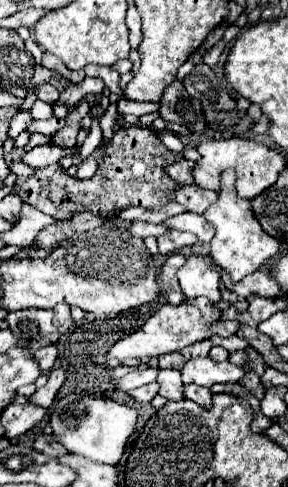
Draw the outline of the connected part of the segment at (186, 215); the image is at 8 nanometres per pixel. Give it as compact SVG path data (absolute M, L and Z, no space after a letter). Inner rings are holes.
M183 212L183 214L171 216L163 224L169 228L175 228L175 230L193 232L199 238L199 242L211 242L211 238L213 238L213 226L203 216L193 214L193 212Z

